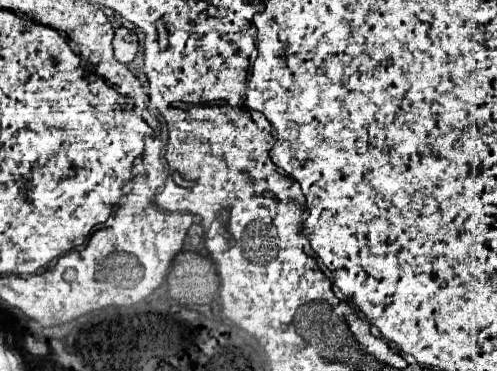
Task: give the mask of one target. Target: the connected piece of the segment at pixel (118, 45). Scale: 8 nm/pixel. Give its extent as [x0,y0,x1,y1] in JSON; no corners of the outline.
[114,27,138,65]

